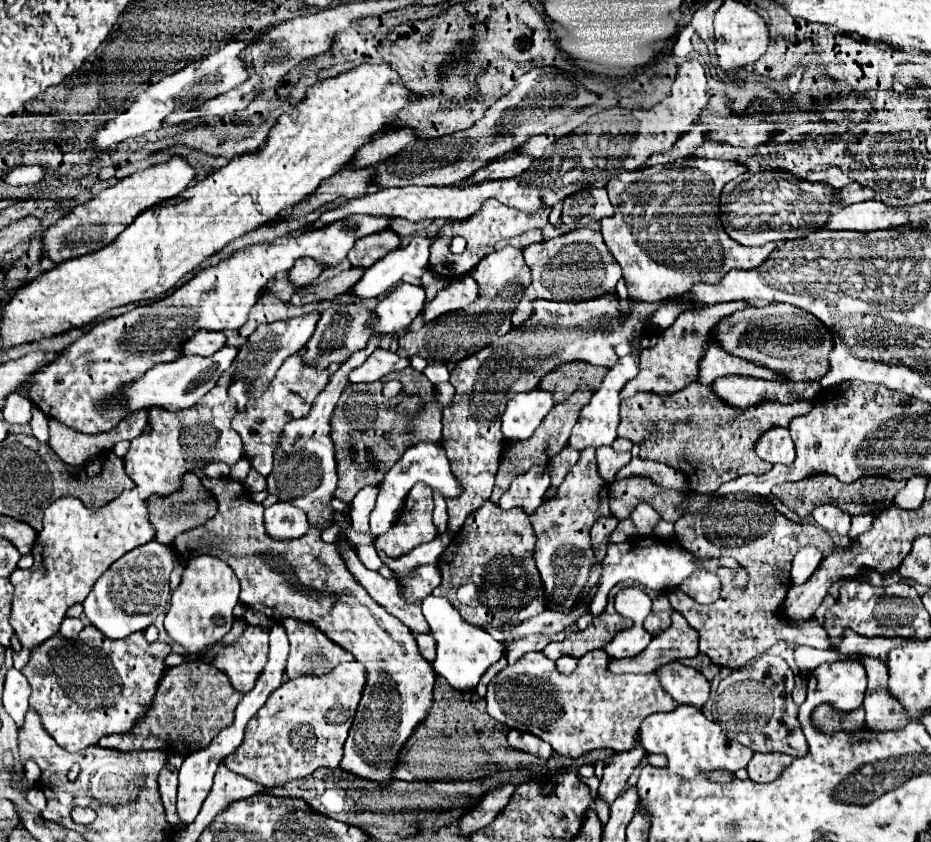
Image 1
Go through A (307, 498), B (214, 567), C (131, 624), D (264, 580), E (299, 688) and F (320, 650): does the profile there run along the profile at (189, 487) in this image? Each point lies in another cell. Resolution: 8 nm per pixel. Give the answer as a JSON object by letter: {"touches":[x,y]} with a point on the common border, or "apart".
{"A":"apart","B":"apart","C":{"touches":[162,543]},"D":{"touches":[209,518]},"E":"apart","F":"apart"}

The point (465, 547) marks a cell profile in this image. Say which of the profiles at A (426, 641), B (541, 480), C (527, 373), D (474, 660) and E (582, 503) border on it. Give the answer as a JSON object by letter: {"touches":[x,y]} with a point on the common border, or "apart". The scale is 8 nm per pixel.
{"A":"apart","B":{"touches":[513,508]},"C":{"touches":[468,516]},"D":{"touches":[458,611]},"E":{"touches":[534,562]}}

